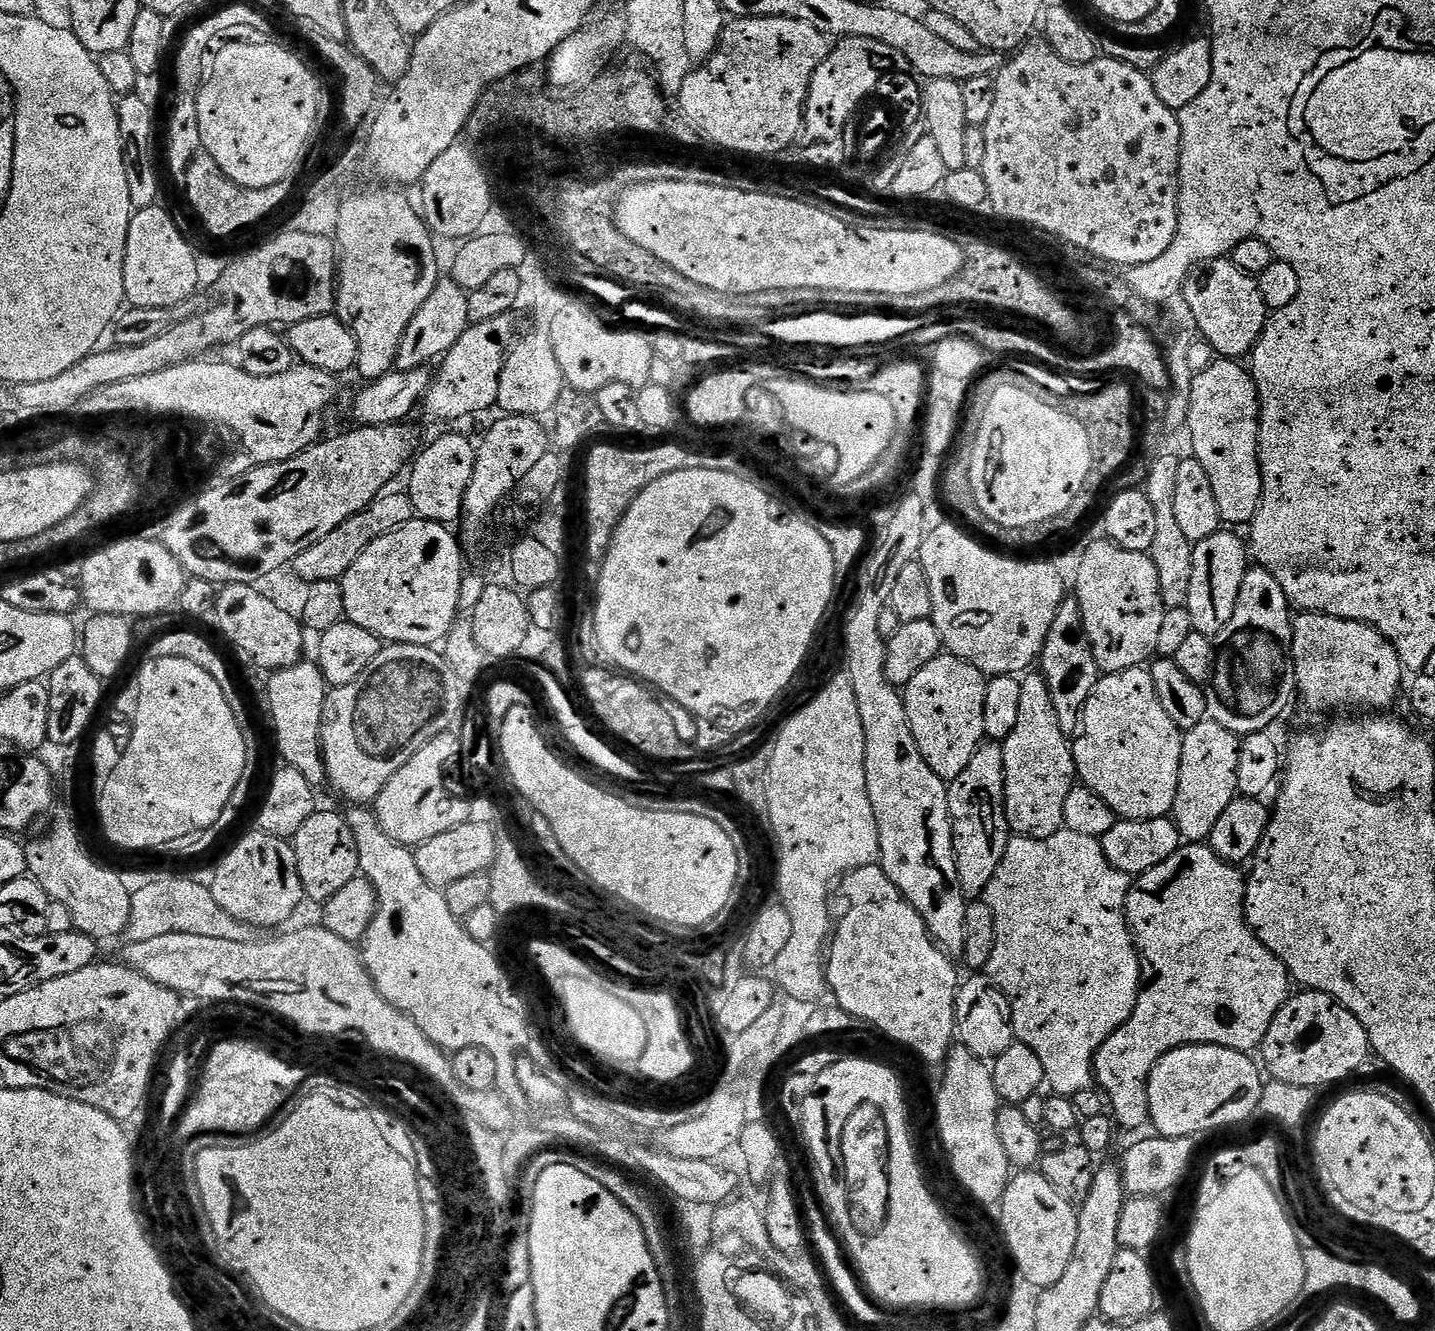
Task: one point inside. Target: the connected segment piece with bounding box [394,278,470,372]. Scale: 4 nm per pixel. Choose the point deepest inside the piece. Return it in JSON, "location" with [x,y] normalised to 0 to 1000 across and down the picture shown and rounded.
{"location":[309,239]}

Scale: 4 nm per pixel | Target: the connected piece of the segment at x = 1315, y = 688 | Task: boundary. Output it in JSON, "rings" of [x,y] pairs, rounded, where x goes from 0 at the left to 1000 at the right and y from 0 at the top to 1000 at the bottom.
{"rings":[[[906,460],[900,467],[900,500],[903,507],[903,519],[914,535],[931,535],[933,532],[945,533],[967,533],[976,520],[976,510],[980,503],[976,498],[971,485],[954,469],[925,463],[921,460]]]}

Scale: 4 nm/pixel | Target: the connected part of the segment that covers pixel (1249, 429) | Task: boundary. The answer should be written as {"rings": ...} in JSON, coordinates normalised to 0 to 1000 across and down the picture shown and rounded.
{"rings":[[[848,269],[840,278],[833,280],[827,325],[831,330],[830,342],[838,347],[846,365],[851,391],[856,395],[872,394],[879,374],[878,300],[872,280],[866,273]]]}

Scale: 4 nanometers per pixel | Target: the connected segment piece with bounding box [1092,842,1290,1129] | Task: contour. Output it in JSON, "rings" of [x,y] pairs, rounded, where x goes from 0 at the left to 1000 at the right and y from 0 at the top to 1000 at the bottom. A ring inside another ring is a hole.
{"rings":[[[826,633],[820,640],[815,642],[815,645],[813,645],[813,648],[804,651],[804,654],[799,654],[788,662],[783,686],[786,690],[786,698],[789,700],[789,707],[792,709],[792,716],[794,718],[794,730],[796,731],[794,746],[789,764],[781,772],[776,774],[776,777],[774,777],[774,780],[771,780],[771,783],[768,783],[768,786],[764,790],[764,797],[761,799],[763,814],[765,815],[766,820],[771,824],[771,832],[774,833],[777,844],[781,848],[782,847],[794,847],[797,844],[801,844],[800,830],[795,821],[798,820],[800,808],[804,804],[808,793],[827,784],[845,784],[846,786],[854,786],[857,789],[863,789],[863,790],[875,791],[877,788],[878,784],[882,780],[882,774],[885,774],[891,759],[893,759],[893,756],[898,750],[899,734],[896,726],[890,718],[885,717],[885,714],[882,714],[882,711],[879,711],[879,708],[873,702],[872,696],[867,690],[868,658],[866,654],[865,656],[864,654],[865,653],[862,650],[852,645],[841,633]]]}

